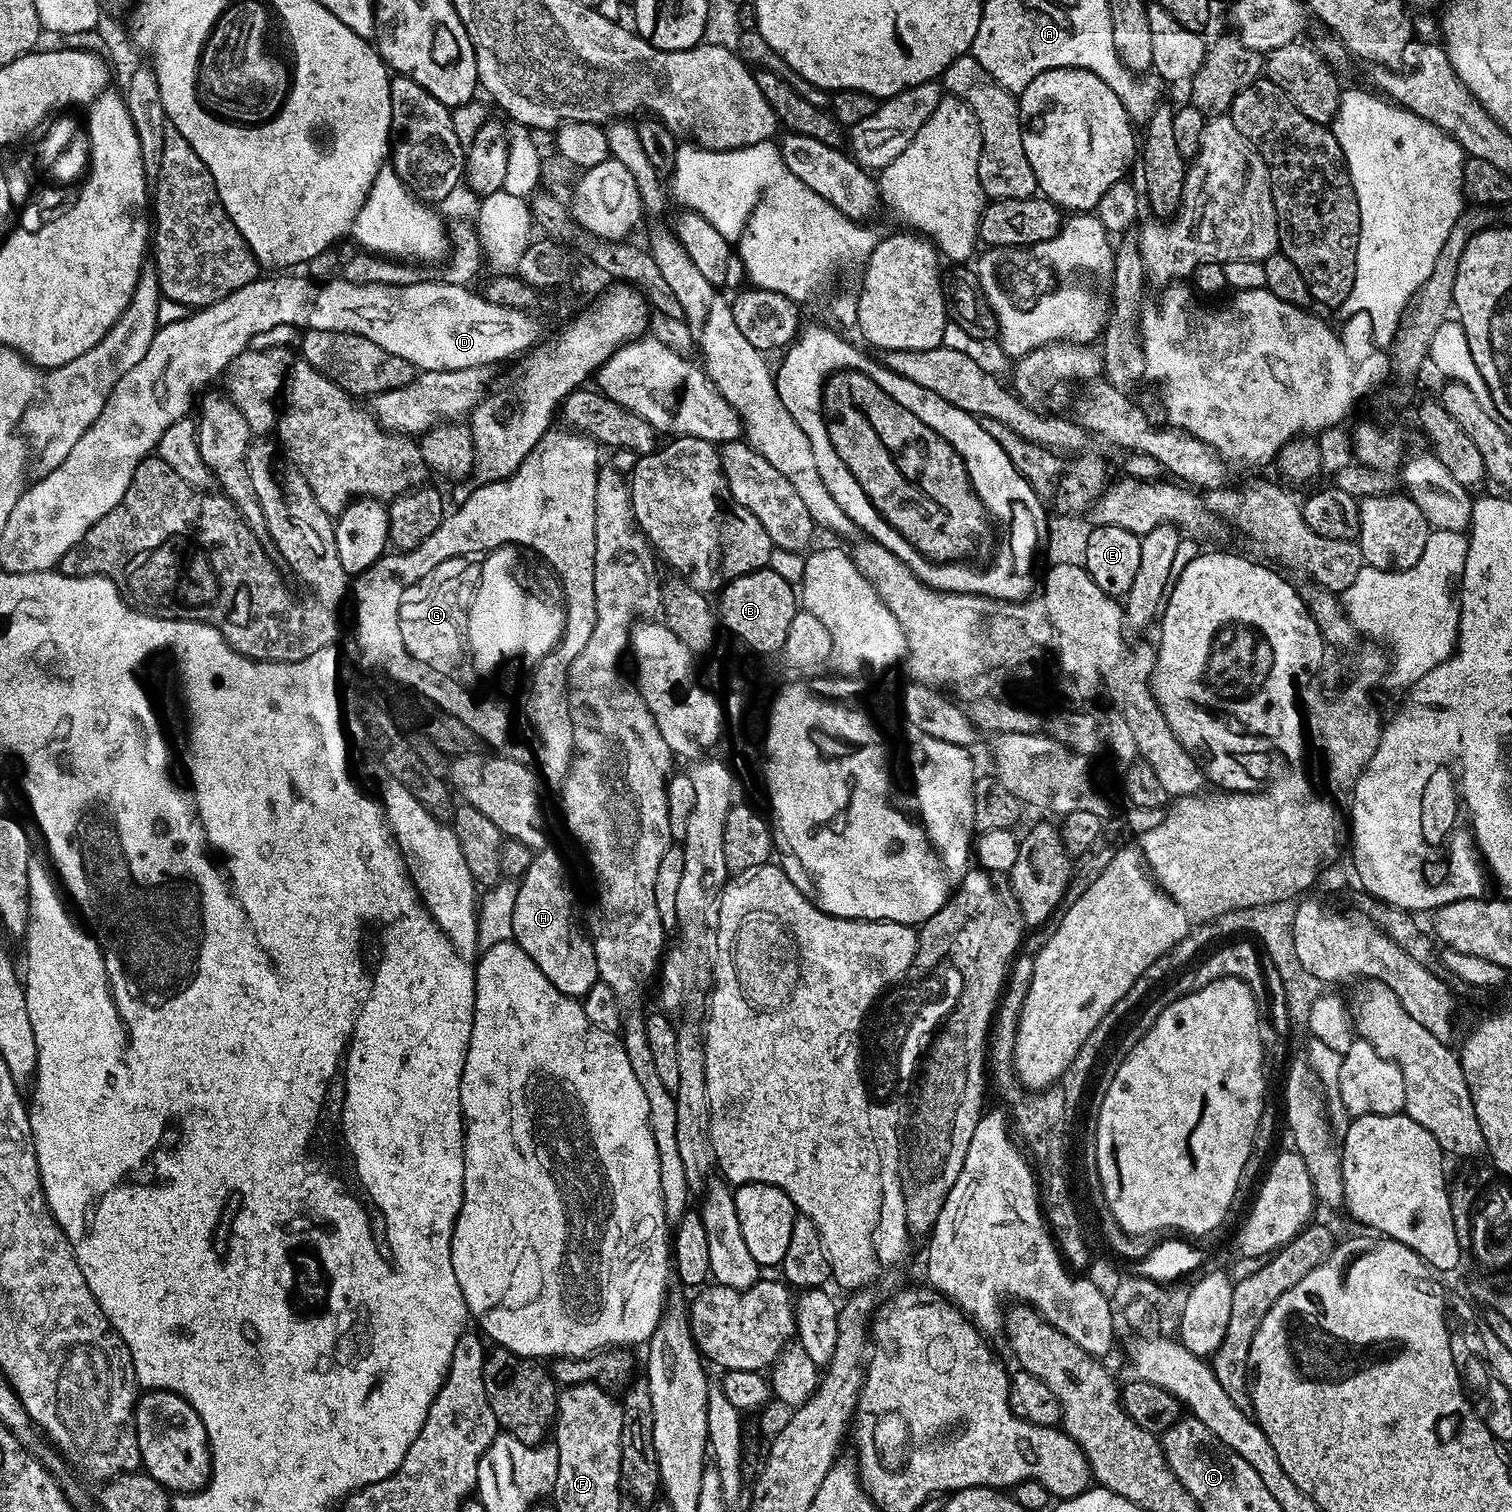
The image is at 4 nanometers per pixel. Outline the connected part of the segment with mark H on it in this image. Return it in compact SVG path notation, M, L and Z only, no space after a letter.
M545 846L535 853L530 862L530 870L526 870L524 876L518 880L518 896L514 907L513 916L513 937L530 958L534 958L534 966L542 970L542 974L566 996L583 998L600 980L598 974L598 962L594 958L591 939L580 924L576 921L576 908L572 905L572 884L568 881L568 868L564 860L552 849L552 846Z

